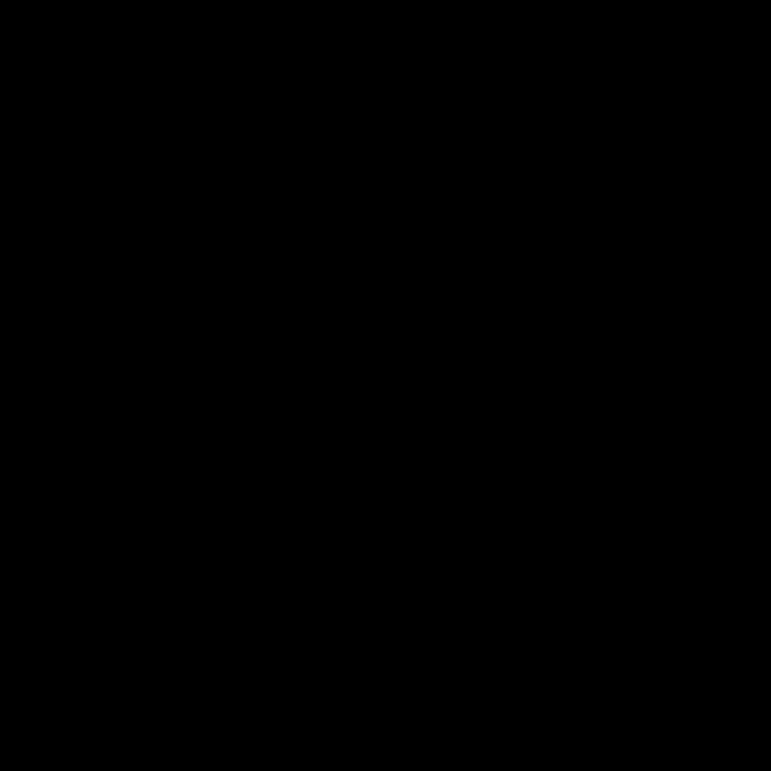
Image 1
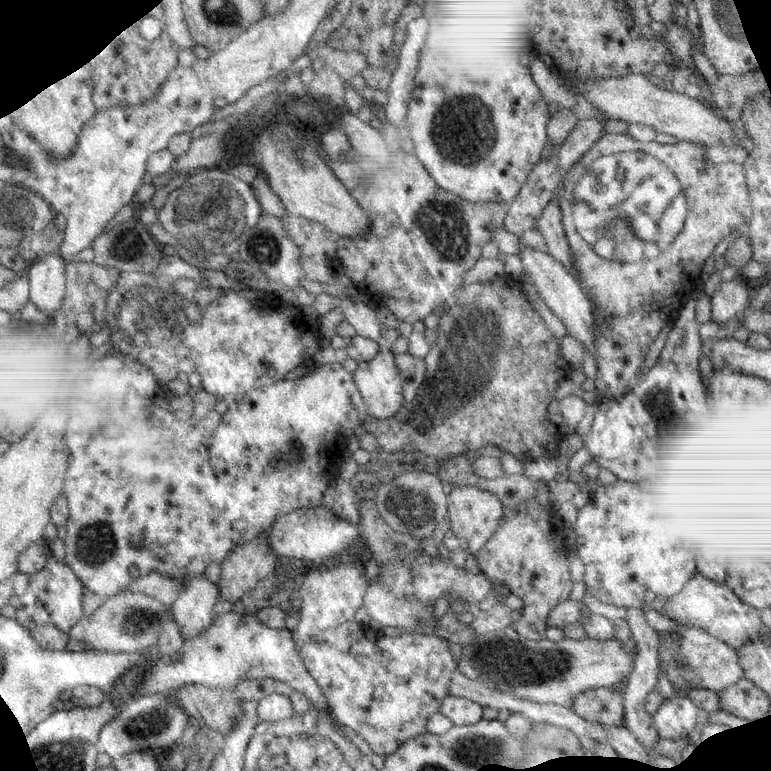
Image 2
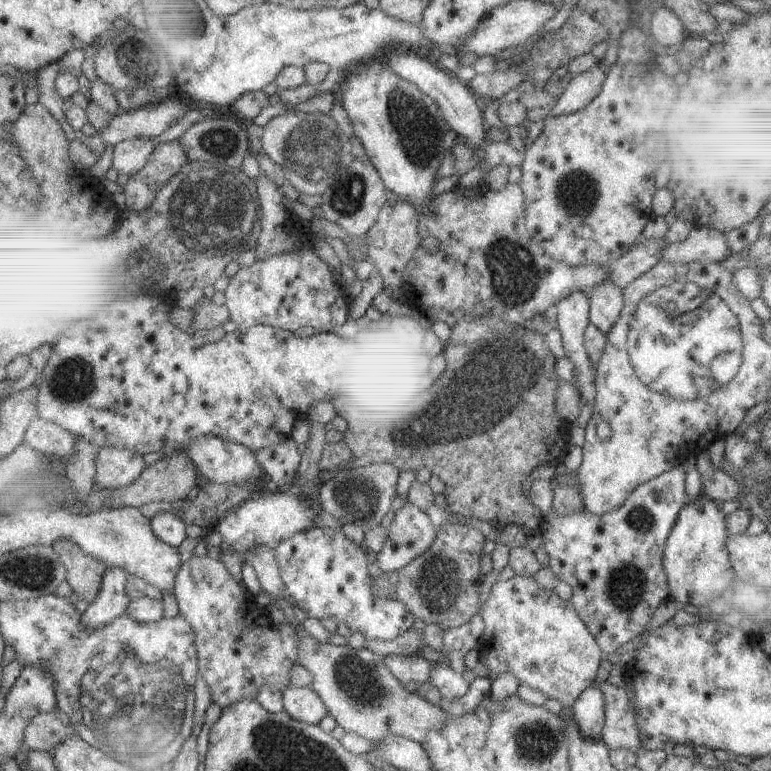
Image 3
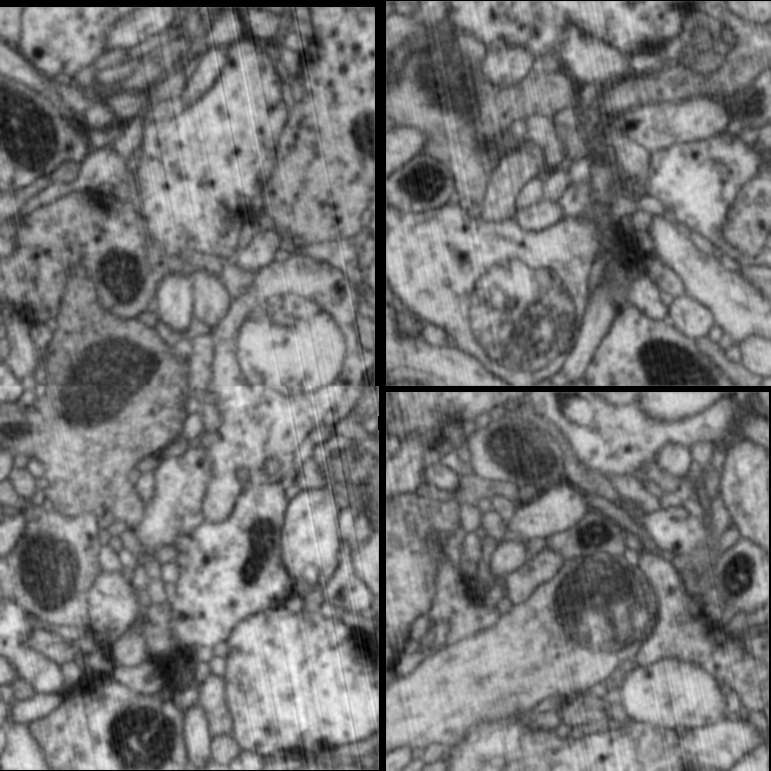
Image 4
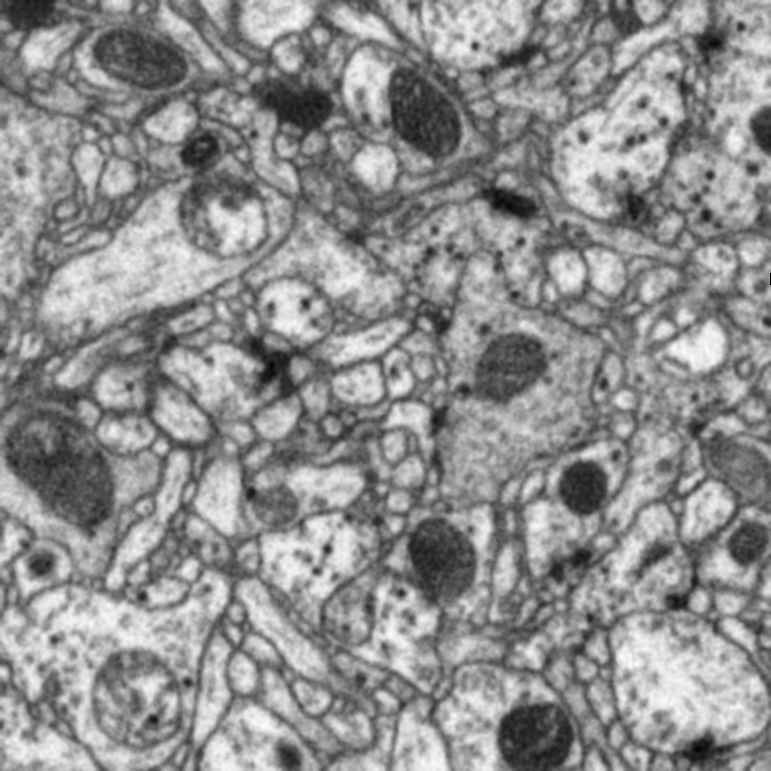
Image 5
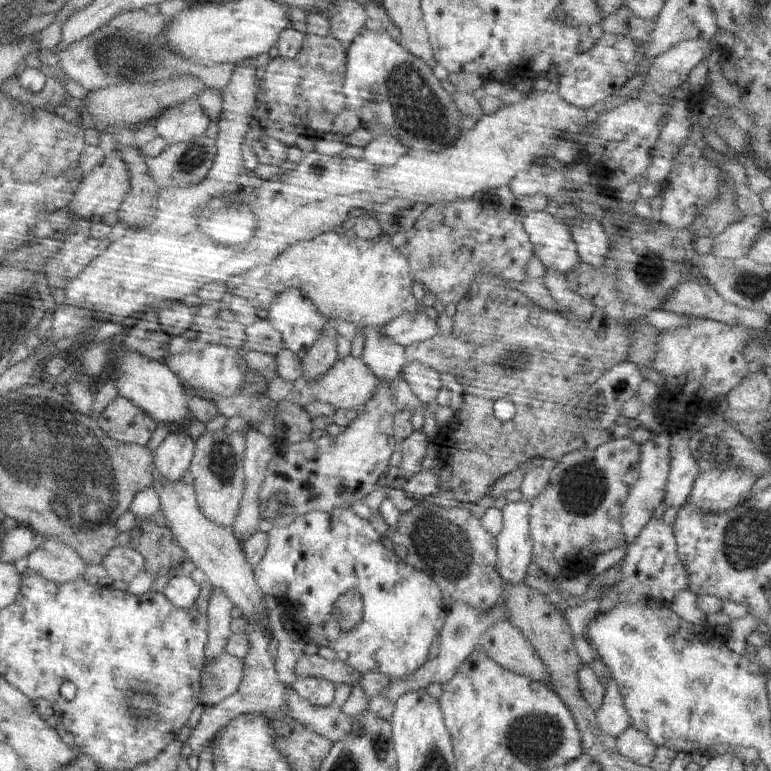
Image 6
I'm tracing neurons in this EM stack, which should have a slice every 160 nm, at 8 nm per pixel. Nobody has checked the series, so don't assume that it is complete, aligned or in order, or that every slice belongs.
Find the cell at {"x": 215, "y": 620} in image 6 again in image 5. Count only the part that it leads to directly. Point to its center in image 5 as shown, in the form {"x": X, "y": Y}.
{"x": 215, "y": 697}

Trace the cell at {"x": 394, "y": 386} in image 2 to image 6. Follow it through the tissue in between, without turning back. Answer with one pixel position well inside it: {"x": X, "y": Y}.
{"x": 348, "y": 385}

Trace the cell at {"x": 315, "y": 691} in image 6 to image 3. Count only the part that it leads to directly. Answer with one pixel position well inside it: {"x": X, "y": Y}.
{"x": 302, "y": 704}

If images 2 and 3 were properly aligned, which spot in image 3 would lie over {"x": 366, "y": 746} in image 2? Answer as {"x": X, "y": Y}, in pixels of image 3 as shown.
{"x": 200, "y": 695}

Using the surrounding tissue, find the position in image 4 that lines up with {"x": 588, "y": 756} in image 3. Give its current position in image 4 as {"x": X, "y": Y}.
{"x": 195, "y": 755}

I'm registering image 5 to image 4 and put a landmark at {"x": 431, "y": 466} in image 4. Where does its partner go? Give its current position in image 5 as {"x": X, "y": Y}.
{"x": 48, "y": 74}

